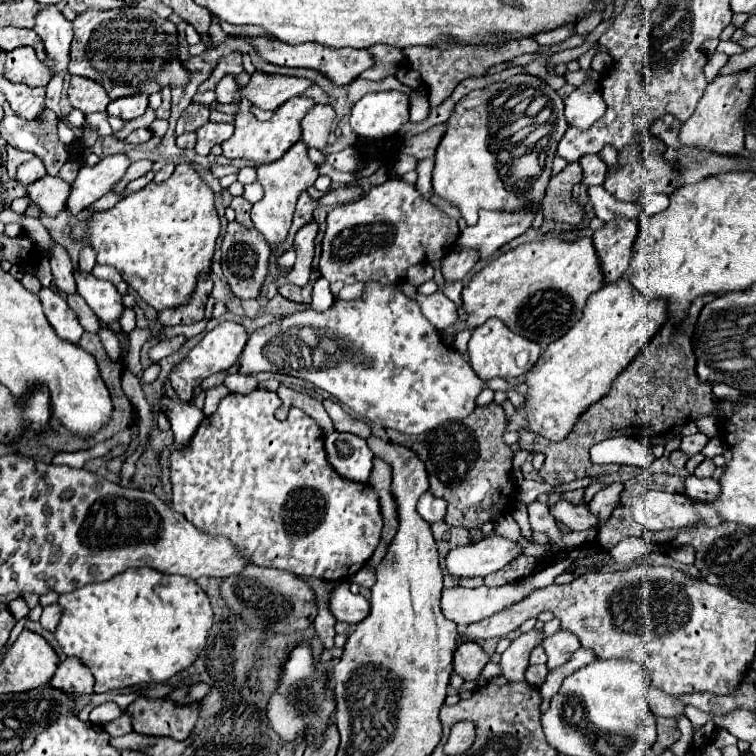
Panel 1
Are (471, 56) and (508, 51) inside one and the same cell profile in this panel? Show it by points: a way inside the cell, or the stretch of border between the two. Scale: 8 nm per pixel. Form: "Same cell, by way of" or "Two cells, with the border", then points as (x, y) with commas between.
Same cell, by way of (489, 57)

